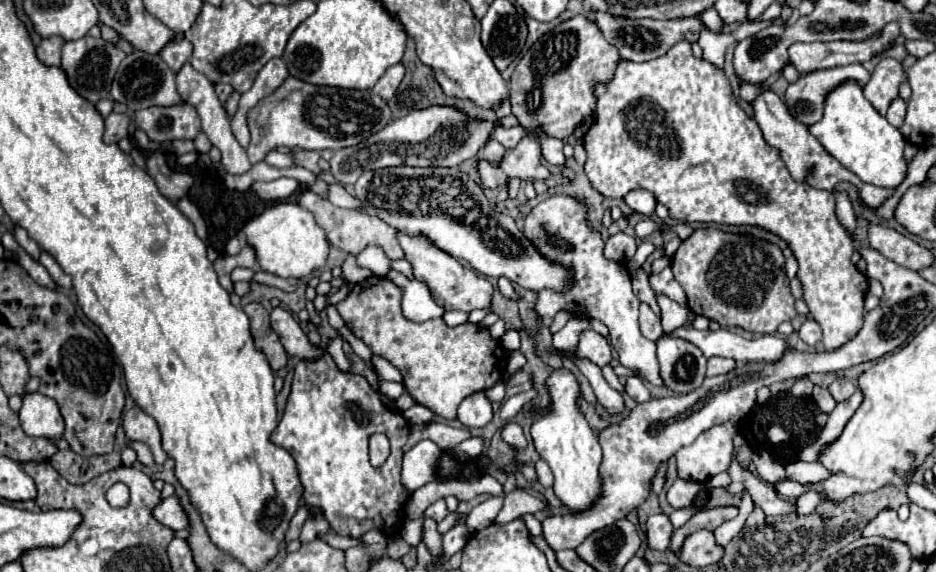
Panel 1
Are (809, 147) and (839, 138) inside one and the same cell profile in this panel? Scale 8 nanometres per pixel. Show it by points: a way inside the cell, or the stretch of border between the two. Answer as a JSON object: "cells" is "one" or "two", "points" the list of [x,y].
{"cells":"two","points":[[809,126],[809,131],[821,142],[821,145],[843,167],[857,175],[863,183],[894,189]]}

